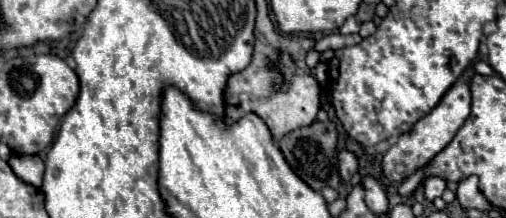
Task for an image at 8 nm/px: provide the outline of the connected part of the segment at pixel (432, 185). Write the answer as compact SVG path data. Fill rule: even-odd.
M428 177L424 183L424 195L430 201L440 197L444 193L444 189L446 189L446 181L442 177Z

